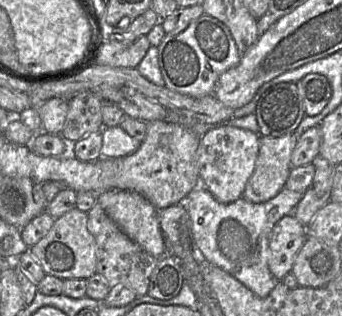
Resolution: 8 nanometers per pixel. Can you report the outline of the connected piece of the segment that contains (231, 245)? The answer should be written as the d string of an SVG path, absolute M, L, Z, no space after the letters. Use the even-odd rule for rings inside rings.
M199 180L198 184L189 192L182 203L186 208L190 220L192 242L205 263L214 265L244 284L258 297L269 295L277 284L268 266L269 242L275 224L285 215L292 213L303 198L304 193L283 188L275 197L263 202L253 203L241 197L228 204L218 202Z

